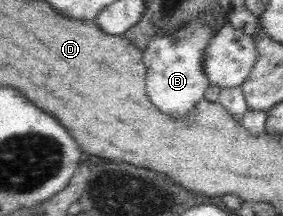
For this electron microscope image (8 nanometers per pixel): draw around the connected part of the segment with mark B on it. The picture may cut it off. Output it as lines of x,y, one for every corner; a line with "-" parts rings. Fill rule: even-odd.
191,19
184,27
177,29
168,35
155,35
149,42
147,48
142,52
142,59
146,64
146,94
149,101
158,108
158,110
167,114
170,118
185,118
189,112
195,110
195,106
204,99
204,93
210,86
207,75
203,73
203,50
209,44
213,37
211,31
211,19

